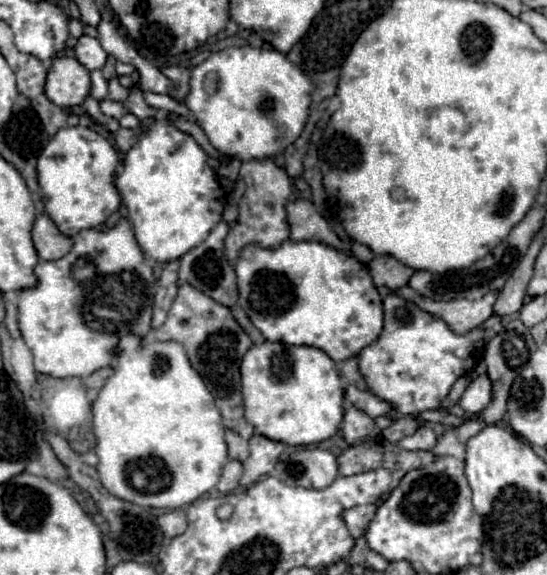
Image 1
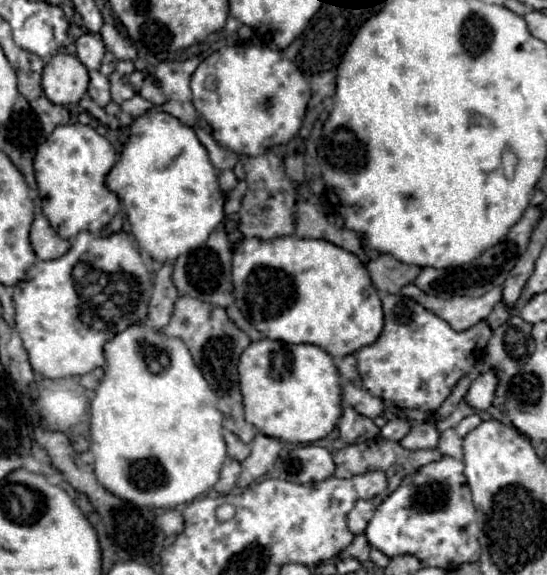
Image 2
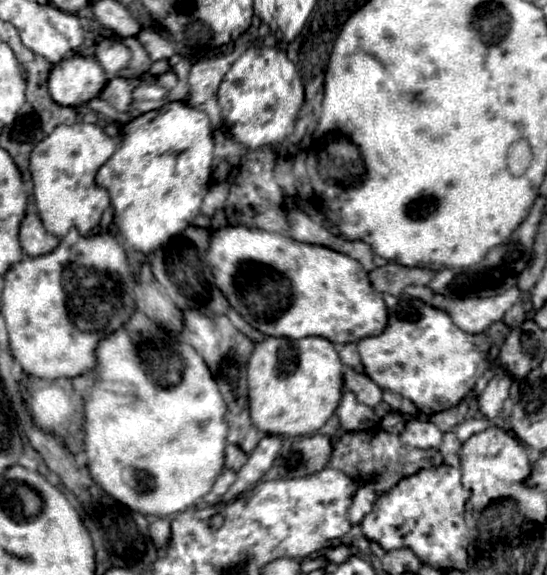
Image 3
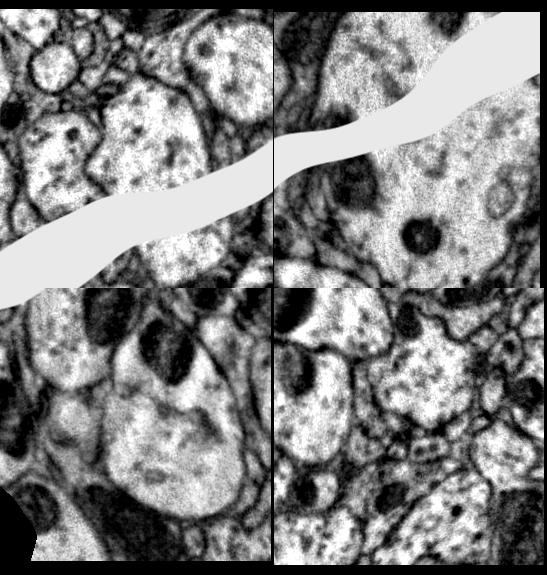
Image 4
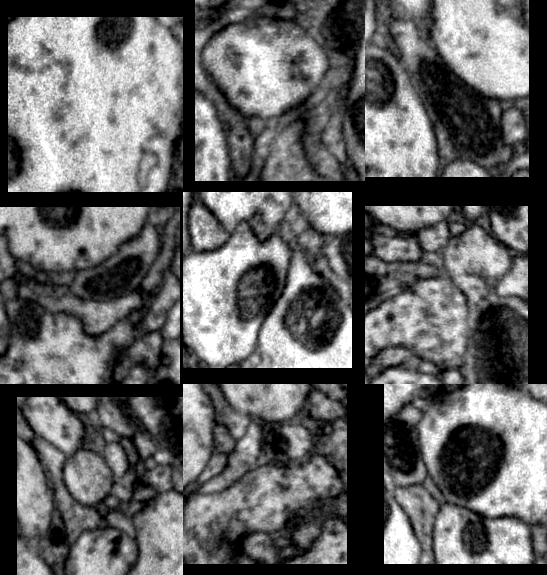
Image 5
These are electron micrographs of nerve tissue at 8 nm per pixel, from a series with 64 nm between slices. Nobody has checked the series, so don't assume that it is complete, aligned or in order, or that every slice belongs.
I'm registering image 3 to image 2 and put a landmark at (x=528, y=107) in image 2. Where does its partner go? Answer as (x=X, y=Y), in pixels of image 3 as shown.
(x=542, y=101)

